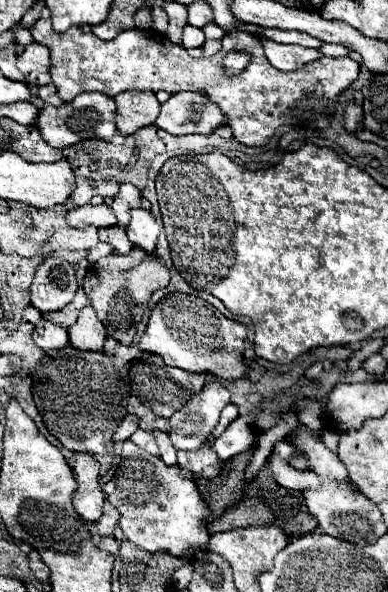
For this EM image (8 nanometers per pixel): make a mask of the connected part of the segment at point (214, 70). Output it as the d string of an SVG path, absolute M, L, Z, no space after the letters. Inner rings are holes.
M39 18L31 26L31 34L39 44L51 50L51 80L57 86L57 94L63 102L71 102L81 92L101 92L109 98L115 98L115 94L121 94L125 90L151 90L151 92L167 90L169 94L175 94L181 90L201 90L215 104L221 106L221 110L229 118L229 128L233 130L233 136L245 146L265 146L275 134L275 130L283 124L303 124L317 130L327 128L331 124L331 118L341 112L341 94L357 80L357 74L359 74L359 64L349 56L341 56L341 58L323 56L319 60L307 62L305 66L293 72L277 70L265 58L261 42L257 42L253 34L247 34L241 30L233 30L225 34L223 48L209 58L191 58L181 44L173 44L169 38L157 32L137 30L137 28L123 30L113 40L101 40L93 32L85 32L83 28L69 28L65 34L57 34L51 28L51 20ZM229 50L249 50L251 54L249 66L241 74L235 74L233 78L229 78L223 72L223 60L225 60L225 54L229 54Z

